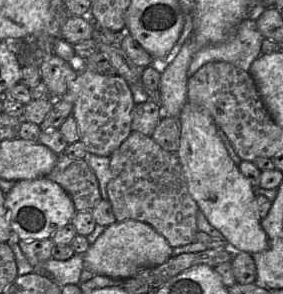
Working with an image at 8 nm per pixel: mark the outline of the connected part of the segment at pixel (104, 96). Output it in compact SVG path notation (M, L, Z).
M84 69L69 83L73 93L72 115L77 121L79 140L88 153L110 157L131 134L133 95L129 84L119 75L105 76Z

